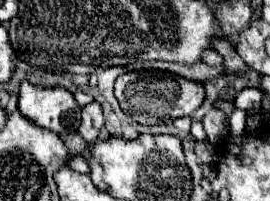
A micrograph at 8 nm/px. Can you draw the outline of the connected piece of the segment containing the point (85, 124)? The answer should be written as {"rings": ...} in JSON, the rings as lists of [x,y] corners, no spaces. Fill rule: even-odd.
{"rings":[[[96,101],[88,103],[82,109],[82,123],[78,127],[78,133],[86,139],[86,143],[94,143],[94,139],[98,139],[98,133],[104,125],[104,117],[102,117],[102,109]]]}

